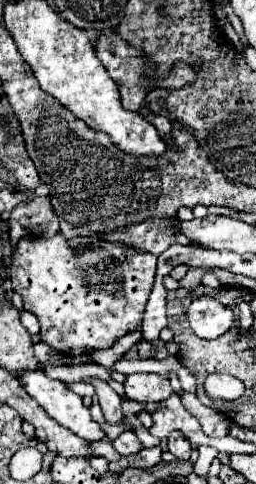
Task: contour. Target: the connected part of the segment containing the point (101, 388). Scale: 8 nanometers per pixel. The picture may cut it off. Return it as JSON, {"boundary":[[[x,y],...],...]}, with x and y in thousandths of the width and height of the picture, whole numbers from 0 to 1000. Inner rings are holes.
{"boundary":[[[367,783],[359,787],[375,816],[383,816],[383,833],[398,845],[414,845],[414,853],[477,853],[477,824],[453,808],[438,808],[438,800],[414,787]]]}

